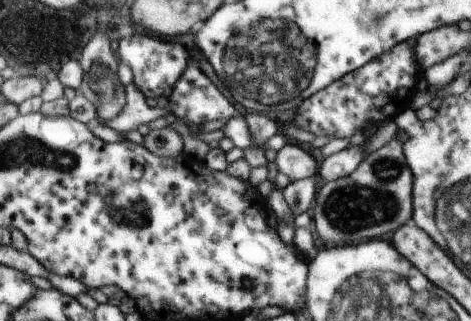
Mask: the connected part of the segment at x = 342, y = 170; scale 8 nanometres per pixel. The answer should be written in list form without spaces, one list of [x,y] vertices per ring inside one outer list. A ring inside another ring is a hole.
[[[354,145],[354,147],[348,146],[338,153],[328,155],[322,163],[320,163],[320,169],[317,170],[322,181],[333,181],[341,179],[350,175],[358,165],[360,161],[366,157],[364,151],[365,145]]]

